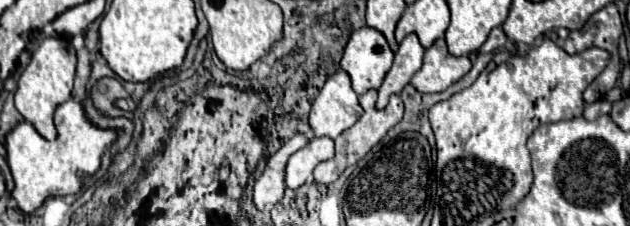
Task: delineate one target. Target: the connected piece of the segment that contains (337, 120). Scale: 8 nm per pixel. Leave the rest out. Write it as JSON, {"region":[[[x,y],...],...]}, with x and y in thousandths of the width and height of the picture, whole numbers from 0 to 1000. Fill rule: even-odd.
{"region":[[[541,310],[529,327],[503,416],[494,469],[490,558],[500,602],[535,611],[544,575],[560,558],[573,504],[576,478],[570,469],[567,416],[557,389],[557,354]]]}

